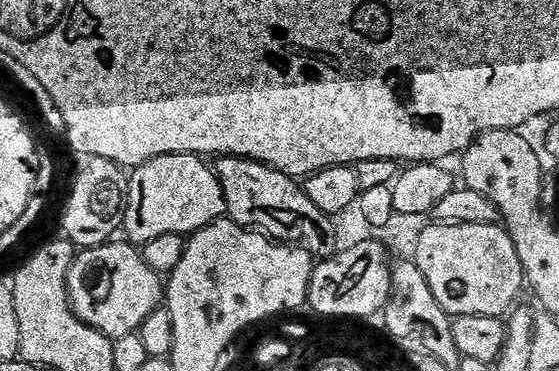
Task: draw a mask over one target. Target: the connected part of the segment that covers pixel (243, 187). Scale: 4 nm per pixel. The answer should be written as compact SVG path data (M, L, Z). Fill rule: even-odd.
M237 155L219 156L214 170L226 197L227 218L232 222L267 235L277 243L299 245L320 261L336 254L333 216L322 213L297 180L265 163L240 159Z

